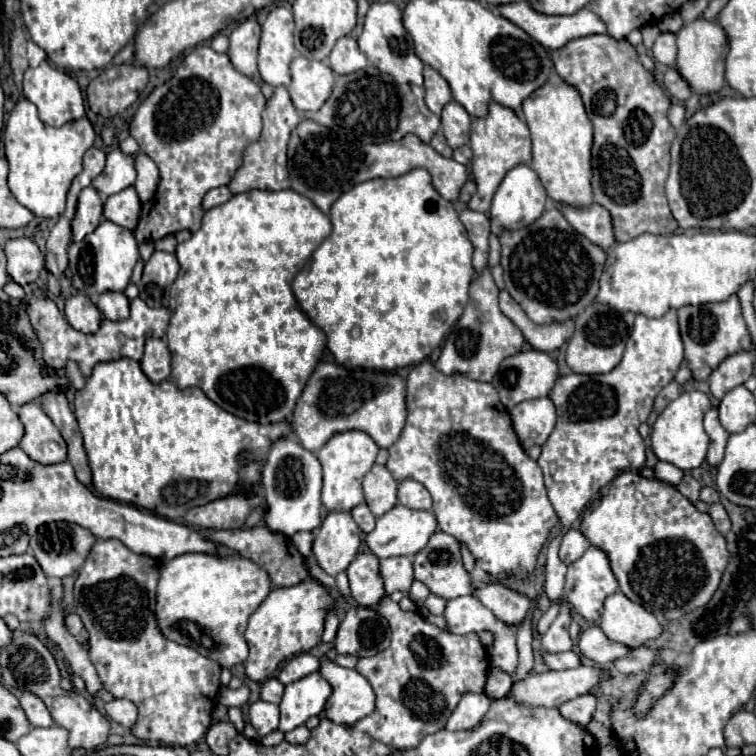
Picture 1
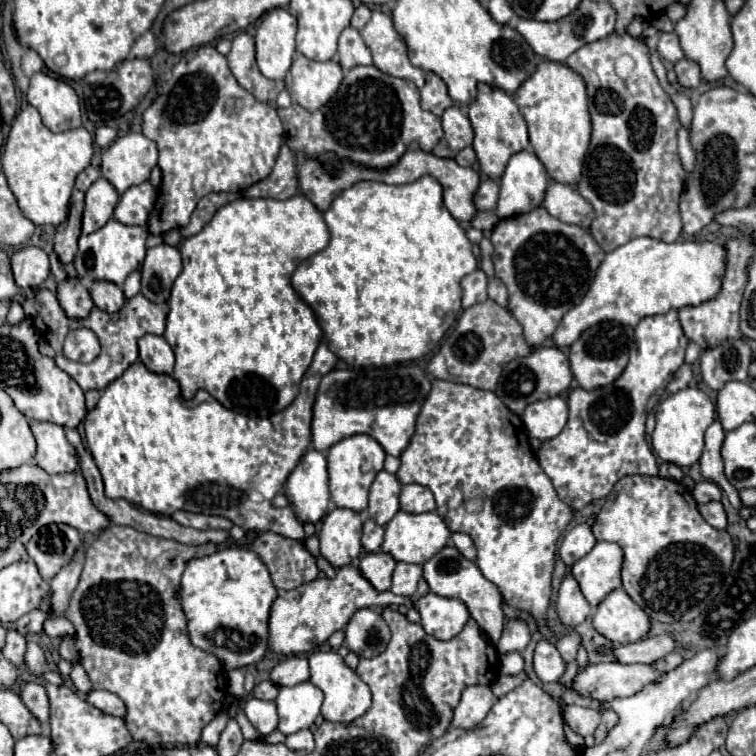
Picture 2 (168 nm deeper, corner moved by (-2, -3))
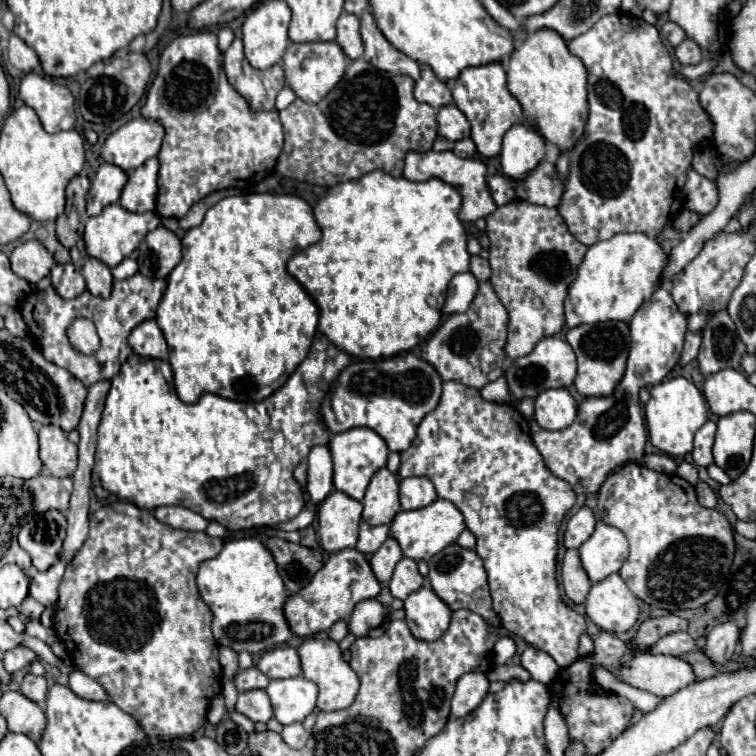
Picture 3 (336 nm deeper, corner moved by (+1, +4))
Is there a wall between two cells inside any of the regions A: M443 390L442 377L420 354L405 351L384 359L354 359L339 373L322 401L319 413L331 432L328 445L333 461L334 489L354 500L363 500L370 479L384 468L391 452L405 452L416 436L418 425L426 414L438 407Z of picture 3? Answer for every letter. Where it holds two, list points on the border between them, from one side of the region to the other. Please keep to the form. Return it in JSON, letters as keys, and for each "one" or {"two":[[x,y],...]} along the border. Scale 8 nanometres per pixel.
{"A":{"two":[[331,435],[350,427],[370,427],[383,439],[391,451]]}}

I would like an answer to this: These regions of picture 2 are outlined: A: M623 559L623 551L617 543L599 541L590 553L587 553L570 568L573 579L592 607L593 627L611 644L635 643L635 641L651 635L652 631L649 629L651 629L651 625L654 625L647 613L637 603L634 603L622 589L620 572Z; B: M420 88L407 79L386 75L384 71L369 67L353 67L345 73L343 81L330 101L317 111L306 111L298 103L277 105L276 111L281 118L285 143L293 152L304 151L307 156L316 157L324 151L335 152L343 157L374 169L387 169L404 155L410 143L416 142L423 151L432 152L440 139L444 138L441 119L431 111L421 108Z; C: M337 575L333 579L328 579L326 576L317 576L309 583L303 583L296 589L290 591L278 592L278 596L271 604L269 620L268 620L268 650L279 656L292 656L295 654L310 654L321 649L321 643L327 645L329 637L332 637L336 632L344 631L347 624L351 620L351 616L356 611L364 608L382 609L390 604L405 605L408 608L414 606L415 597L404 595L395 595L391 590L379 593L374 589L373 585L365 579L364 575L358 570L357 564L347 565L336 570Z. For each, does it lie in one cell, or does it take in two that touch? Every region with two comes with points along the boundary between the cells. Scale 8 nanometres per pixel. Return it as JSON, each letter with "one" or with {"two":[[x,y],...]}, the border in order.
{"A":{"two":[[621,588],[615,588],[607,594],[593,611]]},"B":"one","C":"one"}

